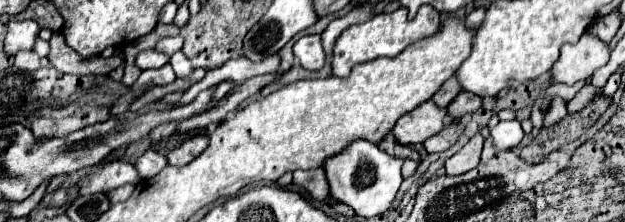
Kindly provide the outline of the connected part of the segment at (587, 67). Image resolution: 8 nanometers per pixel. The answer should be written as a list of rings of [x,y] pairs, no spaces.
[[[584,32],[576,44],[564,44],[558,62],[552,66],[552,80],[574,84],[588,80],[600,66],[608,62],[608,46],[596,36]]]

